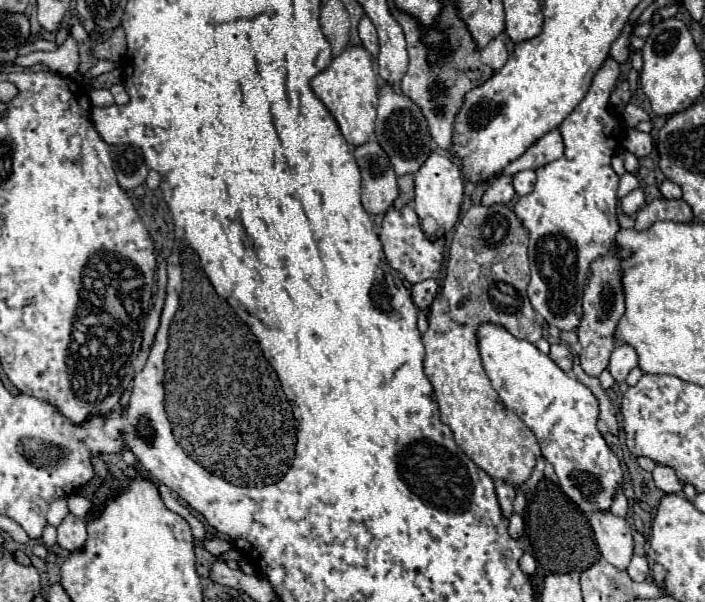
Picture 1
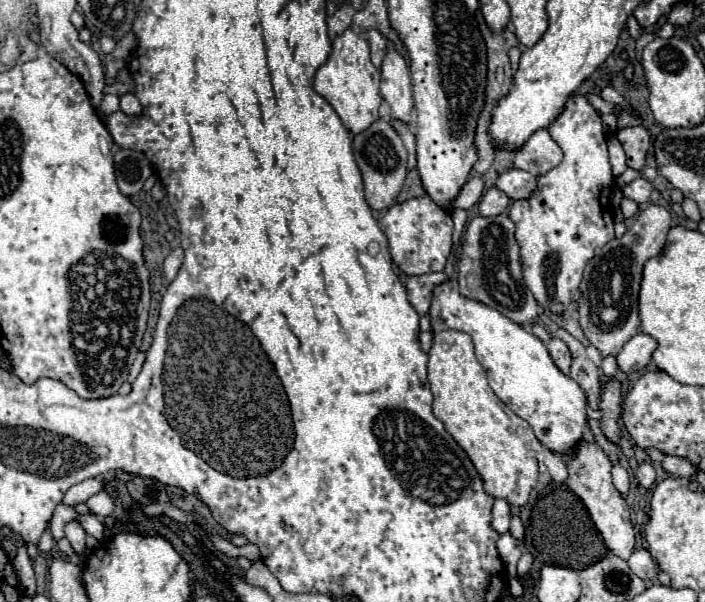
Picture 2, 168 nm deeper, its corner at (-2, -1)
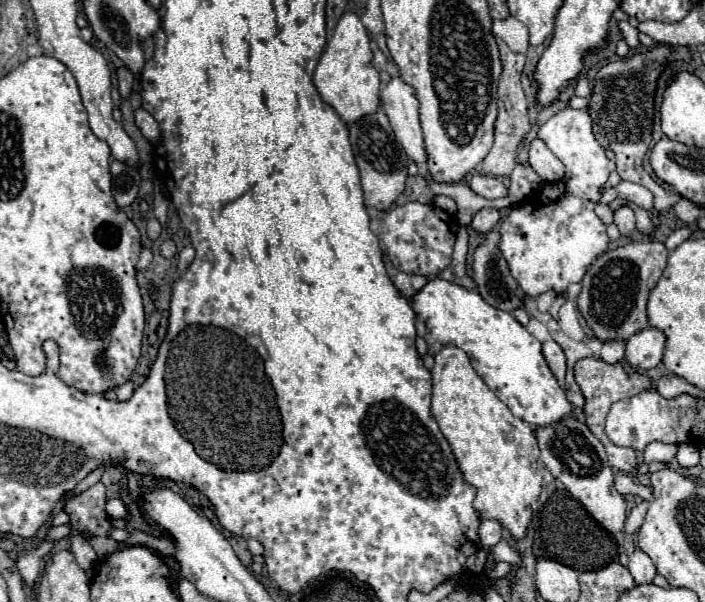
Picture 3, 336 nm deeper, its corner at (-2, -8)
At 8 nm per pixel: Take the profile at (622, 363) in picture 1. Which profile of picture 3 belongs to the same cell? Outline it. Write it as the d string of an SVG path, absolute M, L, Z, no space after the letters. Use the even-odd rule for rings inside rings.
M645 327L627 339L625 357L633 367L651 369L661 363L665 351L665 333L657 327Z

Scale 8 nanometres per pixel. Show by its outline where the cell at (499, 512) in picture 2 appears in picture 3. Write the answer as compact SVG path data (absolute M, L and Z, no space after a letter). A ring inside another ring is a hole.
M481 521L481 525L479 525L479 531L477 531L477 535L479 535L479 541L481 541L481 547L483 549L489 549L489 547L493 547L493 545L497 545L499 543L499 539L501 539L501 525L499 525L499 521Z

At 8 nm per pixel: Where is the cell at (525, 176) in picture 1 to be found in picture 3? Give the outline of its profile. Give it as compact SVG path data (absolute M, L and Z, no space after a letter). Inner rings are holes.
M477 173L471 177L469 187L473 193L485 197L485 199L497 199L497 197L505 197L507 195L507 187L503 185L501 179L493 177L493 175L483 175Z

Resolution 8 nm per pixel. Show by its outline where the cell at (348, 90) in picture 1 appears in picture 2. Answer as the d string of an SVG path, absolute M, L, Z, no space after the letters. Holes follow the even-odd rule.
M349 28L333 40L329 60L317 70L313 86L315 92L321 94L333 106L345 128L353 134L361 134L363 130L367 130L367 126L371 126L379 118L377 110L383 100L379 92L379 82L381 70L377 70L369 60L369 44Z

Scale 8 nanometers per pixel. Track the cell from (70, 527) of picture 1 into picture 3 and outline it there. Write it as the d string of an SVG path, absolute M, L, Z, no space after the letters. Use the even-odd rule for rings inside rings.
M83 535L71 537L71 553L75 555L75 559L77 559L81 569L85 569L85 571L93 569L95 561L97 561L97 555L95 555L93 547L89 545L89 541Z

